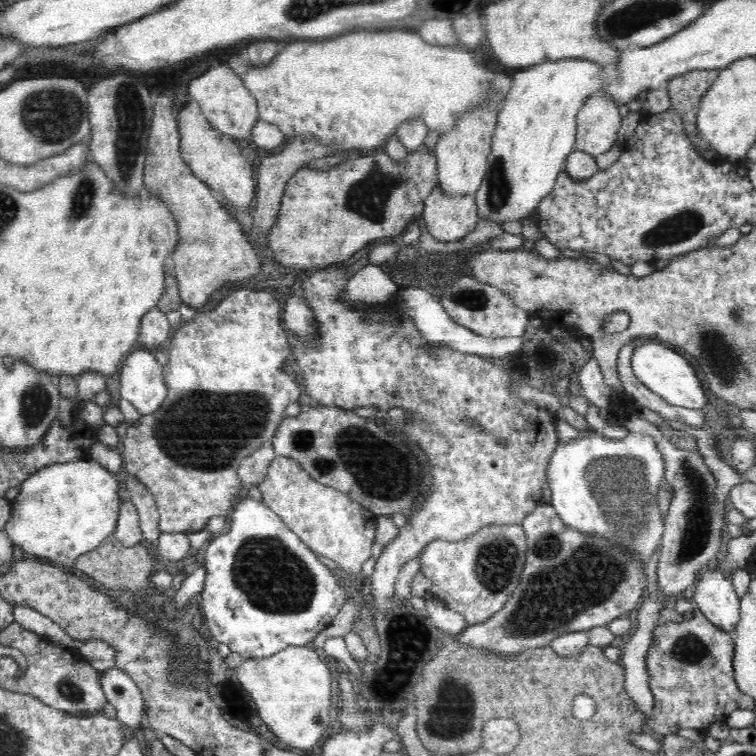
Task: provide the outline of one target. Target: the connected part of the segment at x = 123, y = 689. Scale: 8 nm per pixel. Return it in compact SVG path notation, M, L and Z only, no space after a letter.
M115 666L98 672L107 702L116 709L117 720L130 734L137 732L144 716L144 697L136 683Z

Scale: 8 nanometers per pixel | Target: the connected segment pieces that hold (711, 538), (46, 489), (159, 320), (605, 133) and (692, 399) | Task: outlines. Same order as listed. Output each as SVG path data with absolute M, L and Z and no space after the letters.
M632 415L624 422L624 427L629 432L649 434L664 461L666 485L672 491L673 500L664 519L662 546L656 568L656 587L658 593L679 596L688 586L698 583L698 578L703 573L702 568L706 568L708 562L716 558L716 554L722 548L722 530L728 523L725 520L724 509L718 509L719 504L716 502L716 479L698 450L678 449L653 423Z
M93 459L45 466L19 487L4 531L30 556L73 568L78 557L97 549L115 531L122 503L117 477Z
M152 309L144 314L140 322L139 342L142 348L158 349L163 347L166 340L170 338L170 322L166 318L166 313L160 309Z
M600 91L599 93L591 94L577 114L575 150L591 154L592 156L608 152L614 146L614 143L618 142L616 134L618 134L618 130L622 124L622 118L619 104L615 102L610 93Z
M654 339L641 346L636 346L634 350L631 357L633 373L638 381L656 393L658 397L662 397L669 405L681 406L681 408L690 410L700 410L708 404L708 396L702 390L696 370L690 366L686 358L682 358L680 354Z

